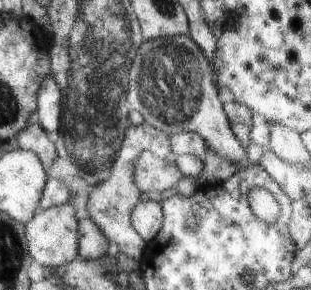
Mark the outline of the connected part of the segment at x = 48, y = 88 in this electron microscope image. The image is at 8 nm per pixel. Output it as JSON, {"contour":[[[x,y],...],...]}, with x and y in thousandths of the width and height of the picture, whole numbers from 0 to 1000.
{"contour":[[[158,259],[125,317],[125,383],[113,410],[132,410],[138,445],[164,459],[183,452],[196,424],[196,331],[199,317],[170,259]]]}

